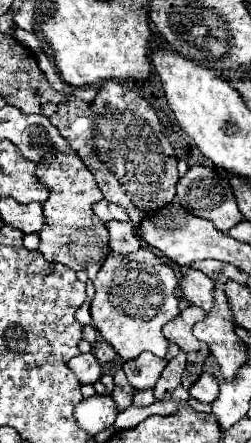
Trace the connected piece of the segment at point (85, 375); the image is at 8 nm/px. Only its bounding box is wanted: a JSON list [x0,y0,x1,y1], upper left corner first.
[68,353,102,385]

